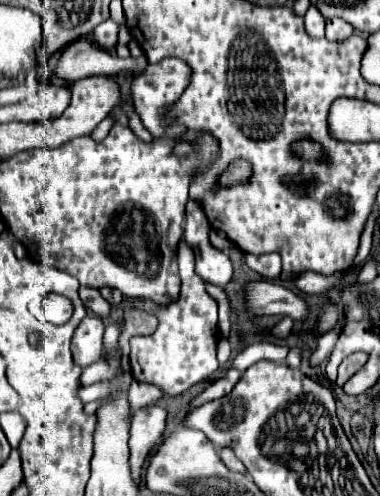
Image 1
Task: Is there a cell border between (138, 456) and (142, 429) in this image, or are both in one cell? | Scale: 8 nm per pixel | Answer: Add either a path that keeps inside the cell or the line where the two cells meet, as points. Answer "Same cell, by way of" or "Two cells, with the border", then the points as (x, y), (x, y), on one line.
Same cell, by way of (139, 442)

